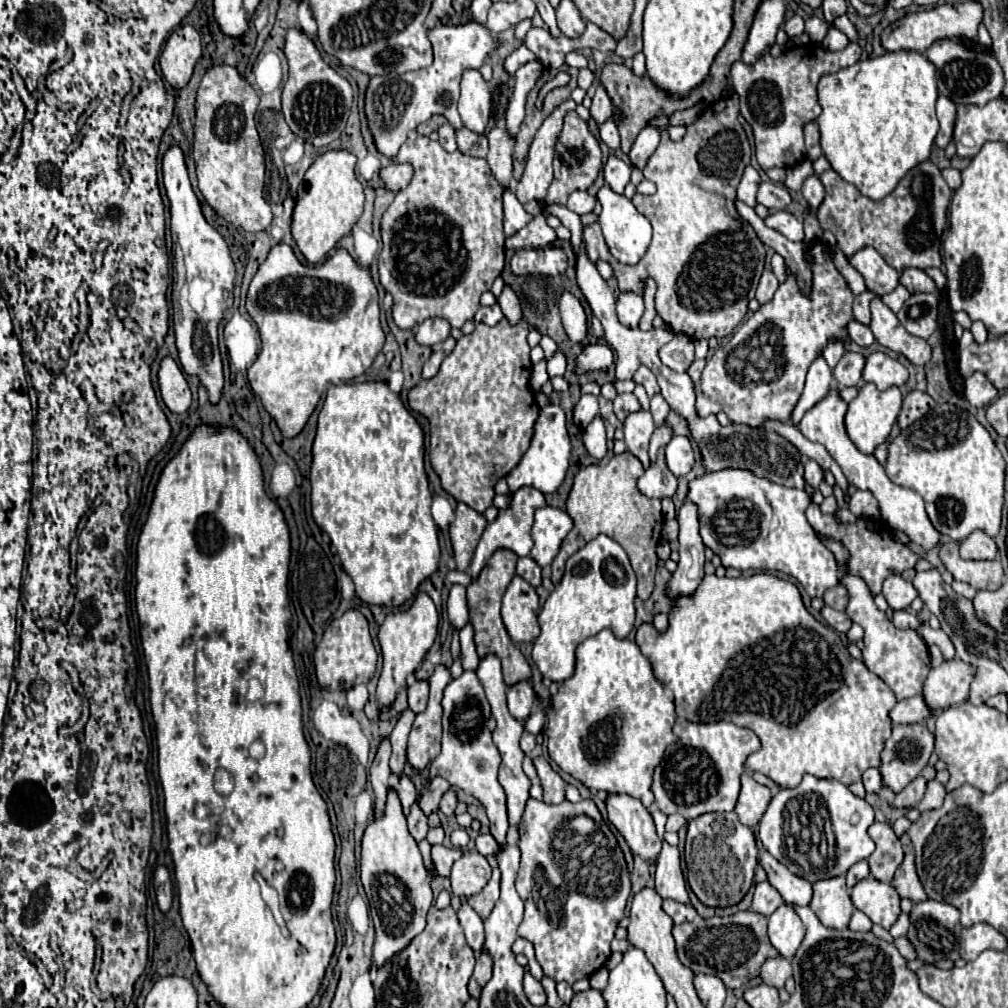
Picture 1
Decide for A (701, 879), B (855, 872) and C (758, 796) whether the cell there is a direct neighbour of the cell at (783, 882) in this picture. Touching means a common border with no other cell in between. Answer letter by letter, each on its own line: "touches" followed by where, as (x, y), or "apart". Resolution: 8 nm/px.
A: touches (757, 857)
B: apart
C: apart

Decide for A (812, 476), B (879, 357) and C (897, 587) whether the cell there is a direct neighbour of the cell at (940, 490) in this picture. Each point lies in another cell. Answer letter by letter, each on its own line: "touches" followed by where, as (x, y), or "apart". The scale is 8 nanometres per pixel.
A: apart
B: apart
C: apart

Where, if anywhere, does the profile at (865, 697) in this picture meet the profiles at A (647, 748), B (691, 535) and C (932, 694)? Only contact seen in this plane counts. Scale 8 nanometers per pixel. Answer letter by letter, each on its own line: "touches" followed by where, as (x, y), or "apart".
A: touches (656, 678)
B: touches (692, 592)
C: apart

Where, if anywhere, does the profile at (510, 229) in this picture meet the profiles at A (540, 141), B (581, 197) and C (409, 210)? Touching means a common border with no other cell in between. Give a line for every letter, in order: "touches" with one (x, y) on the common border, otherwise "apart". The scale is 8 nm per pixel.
A: touches (516, 196)
B: apart
C: touches (502, 213)

